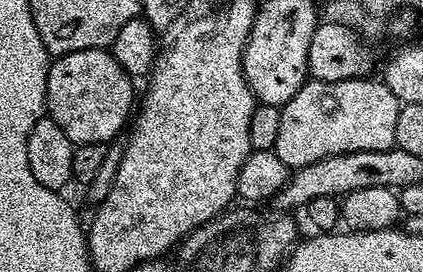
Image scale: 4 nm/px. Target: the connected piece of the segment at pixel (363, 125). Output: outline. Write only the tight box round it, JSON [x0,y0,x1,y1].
[275,77,402,169]

